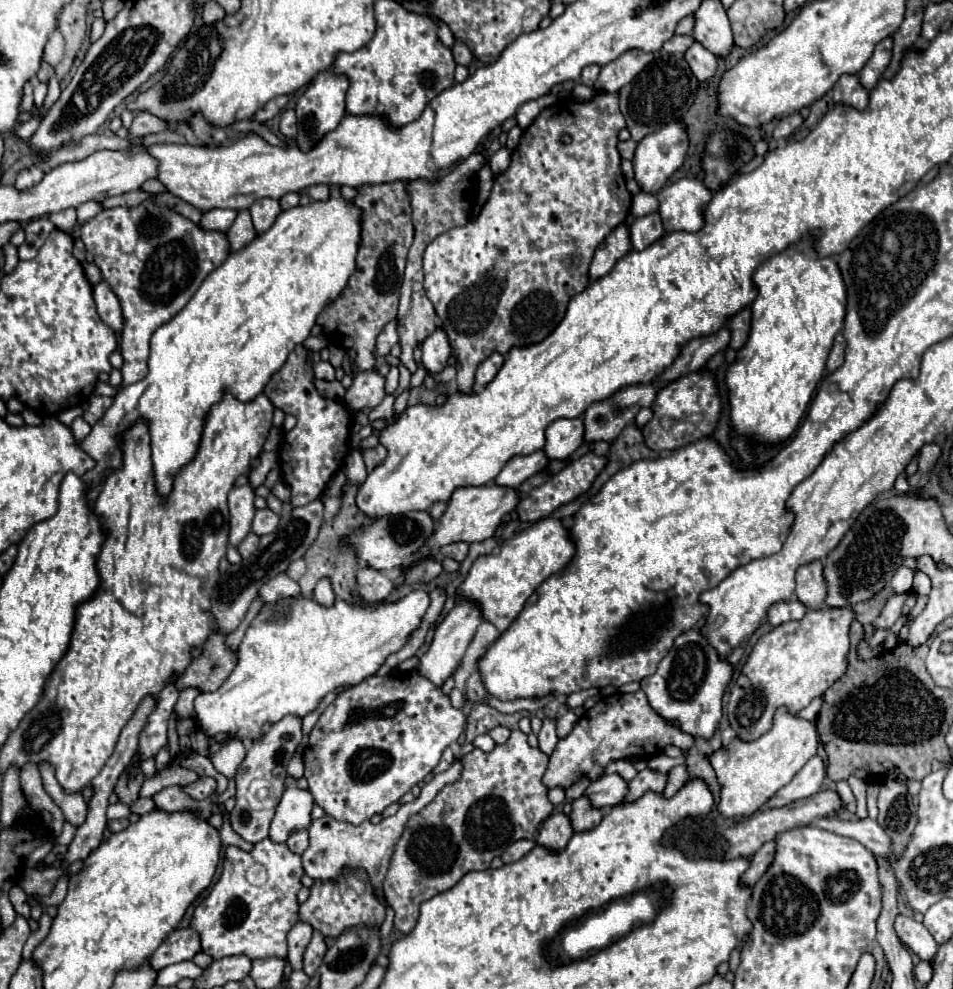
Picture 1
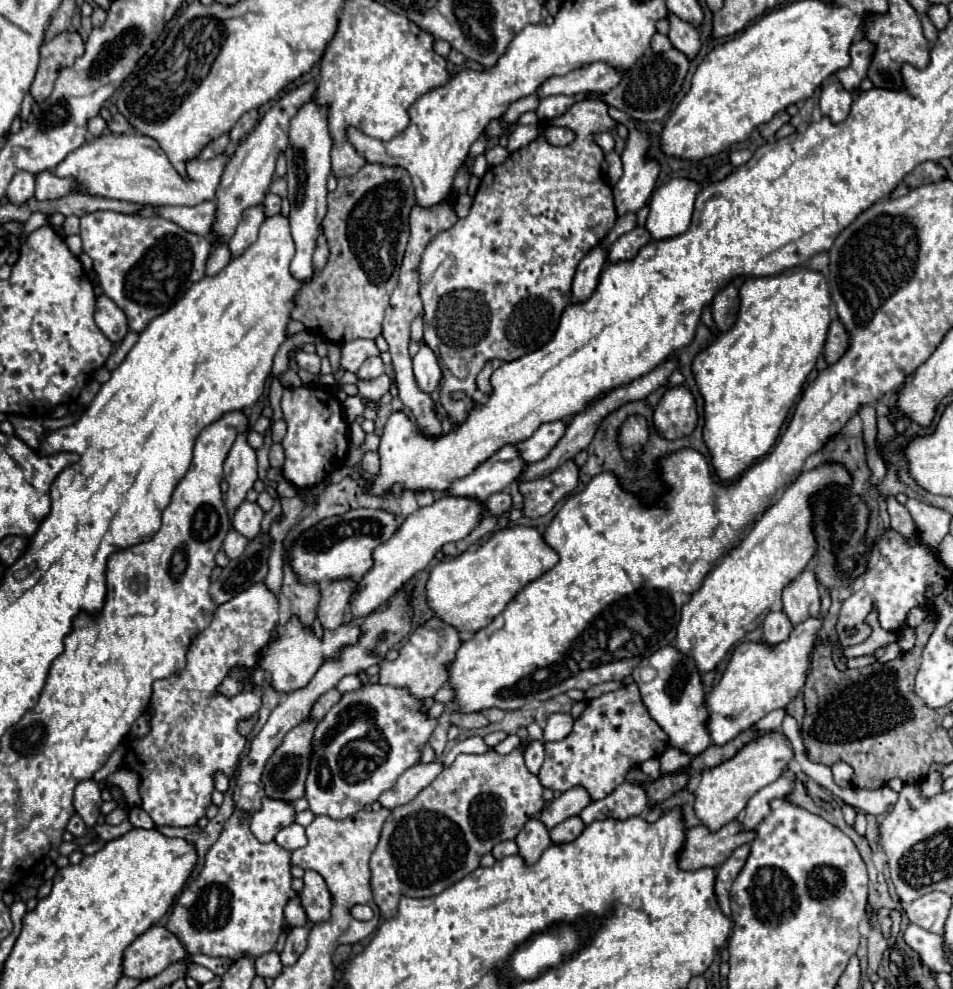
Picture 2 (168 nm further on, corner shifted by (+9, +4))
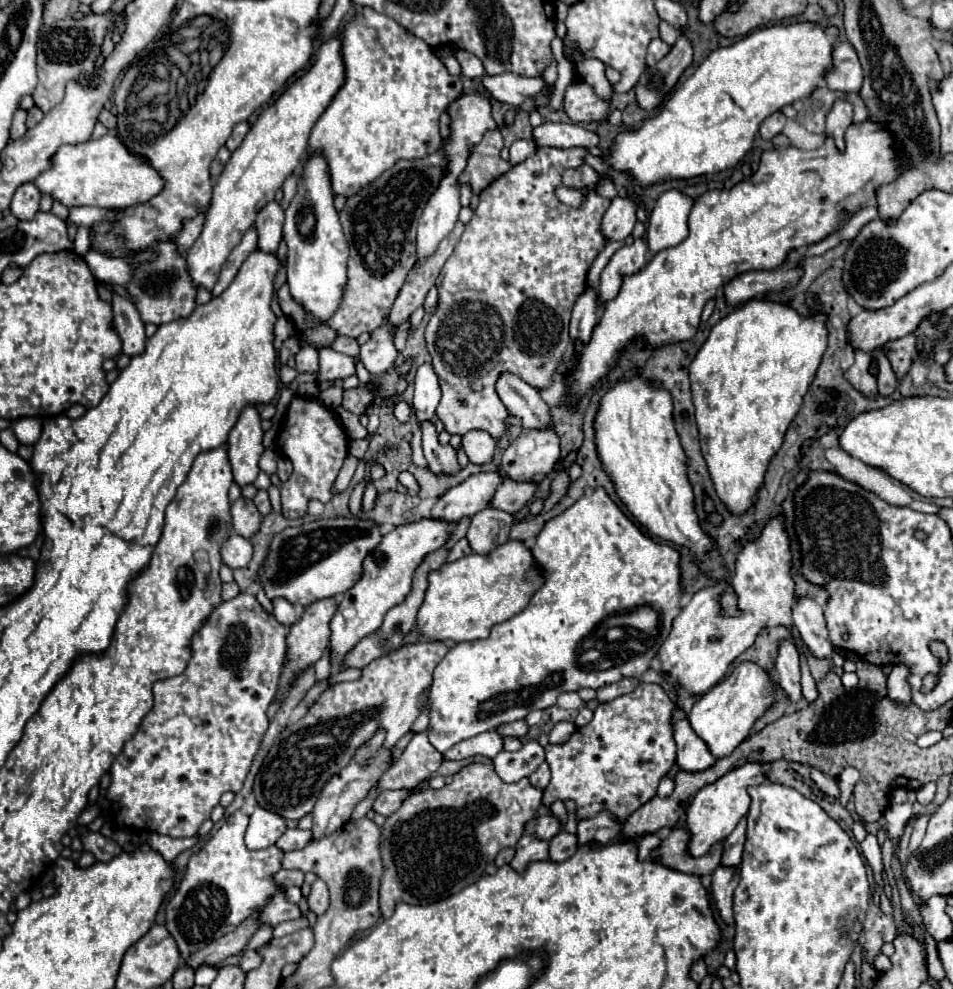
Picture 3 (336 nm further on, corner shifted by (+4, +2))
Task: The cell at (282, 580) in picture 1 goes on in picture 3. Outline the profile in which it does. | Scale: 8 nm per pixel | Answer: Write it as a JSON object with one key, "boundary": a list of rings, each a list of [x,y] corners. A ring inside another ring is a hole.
{"boundary":[[[239,593],[237,597],[233,597],[229,601],[223,601],[211,613],[211,617],[207,619],[207,623],[193,635],[193,655],[191,655],[191,661],[189,661],[187,669],[181,675],[177,675],[177,677],[163,679],[163,681],[157,681],[153,685],[155,707],[145,715],[145,719],[141,721],[135,737],[125,743],[121,755],[113,761],[113,767],[111,767],[111,785],[107,789],[107,797],[113,803],[117,823],[129,825],[129,827],[135,827],[135,829],[143,829],[143,831],[157,831],[157,833],[171,835],[171,837],[191,837],[191,835],[195,835],[199,831],[201,823],[211,817],[213,807],[219,805],[221,795],[225,791],[237,793],[243,787],[243,781],[247,777],[251,761],[253,761],[253,757],[255,757],[255,753],[259,749],[259,743],[261,743],[261,739],[263,739],[263,735],[267,731],[267,725],[269,725],[269,721],[265,717],[265,711],[273,703],[273,699],[277,695],[279,677],[281,677],[281,669],[283,669],[283,663],[285,663],[285,655],[287,655],[287,627],[283,623],[279,623],[271,613],[267,613],[261,607],[261,603],[257,601],[255,595]]]}

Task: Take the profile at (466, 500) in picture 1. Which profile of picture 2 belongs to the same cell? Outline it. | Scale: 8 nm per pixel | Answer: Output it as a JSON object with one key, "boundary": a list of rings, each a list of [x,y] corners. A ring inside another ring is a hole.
{"boundary":[[[440,497],[434,501],[434,505],[420,507],[418,511],[408,515],[396,529],[394,537],[374,549],[374,565],[358,581],[356,591],[350,597],[350,619],[360,619],[374,613],[378,605],[384,605],[404,583],[408,583],[410,577],[428,567],[428,563],[434,559],[436,551],[442,549],[442,545],[464,539],[482,521],[482,517],[484,507],[478,501],[464,497]]]}

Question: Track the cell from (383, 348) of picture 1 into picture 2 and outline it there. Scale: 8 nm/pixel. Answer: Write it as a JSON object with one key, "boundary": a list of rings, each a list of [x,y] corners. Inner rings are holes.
{"boundary":[[[354,339],[342,345],[342,357],[340,357],[340,369],[356,373],[364,359],[378,355],[378,347],[372,339]]]}

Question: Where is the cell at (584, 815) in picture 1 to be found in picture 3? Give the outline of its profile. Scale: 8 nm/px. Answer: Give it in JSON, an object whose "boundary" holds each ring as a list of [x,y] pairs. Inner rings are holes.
{"boundary":[[[561,829],[561,831],[549,841],[549,845],[551,845],[551,849],[549,849],[549,859],[551,859],[551,861],[565,861],[565,859],[569,859],[569,857],[577,851],[577,847],[579,847],[577,835],[567,833],[565,829]]]}

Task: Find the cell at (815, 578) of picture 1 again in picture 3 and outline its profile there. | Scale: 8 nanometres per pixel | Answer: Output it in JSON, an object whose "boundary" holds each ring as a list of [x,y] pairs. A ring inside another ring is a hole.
{"boundary":[[[799,597],[793,607],[793,623],[801,633],[803,643],[815,657],[829,659],[833,655],[833,645],[827,639],[823,609],[811,597]]]}

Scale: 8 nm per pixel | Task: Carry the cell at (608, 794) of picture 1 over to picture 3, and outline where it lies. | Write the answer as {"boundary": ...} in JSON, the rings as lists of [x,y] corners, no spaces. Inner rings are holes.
{"boundary":[[[551,813],[539,815],[531,823],[527,823],[525,831],[531,833],[531,835],[535,835],[535,837],[539,837],[539,839],[549,841],[551,837],[555,837],[561,831],[561,821],[555,815],[551,815]]]}

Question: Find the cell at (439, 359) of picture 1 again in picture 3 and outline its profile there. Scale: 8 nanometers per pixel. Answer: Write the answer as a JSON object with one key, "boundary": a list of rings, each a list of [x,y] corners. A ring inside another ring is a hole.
{"boundary":[[[423,363],[415,375],[415,397],[413,397],[413,409],[419,421],[433,419],[439,401],[441,401],[439,377],[433,365]]]}

